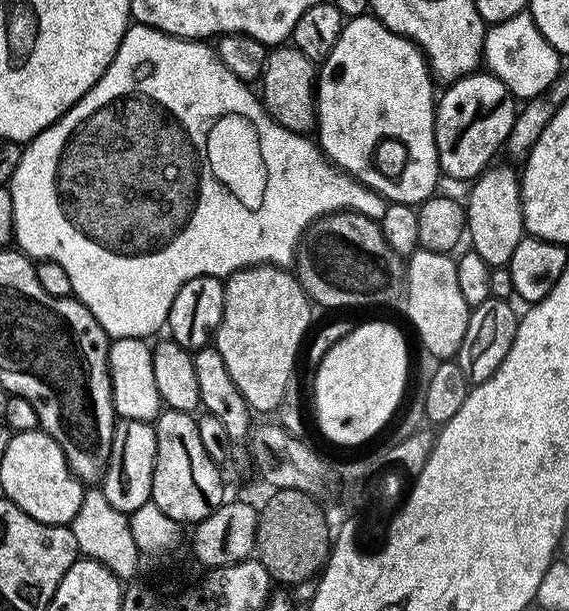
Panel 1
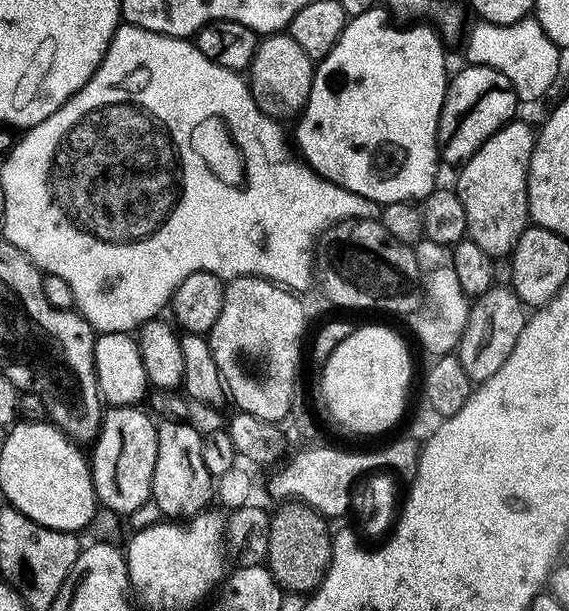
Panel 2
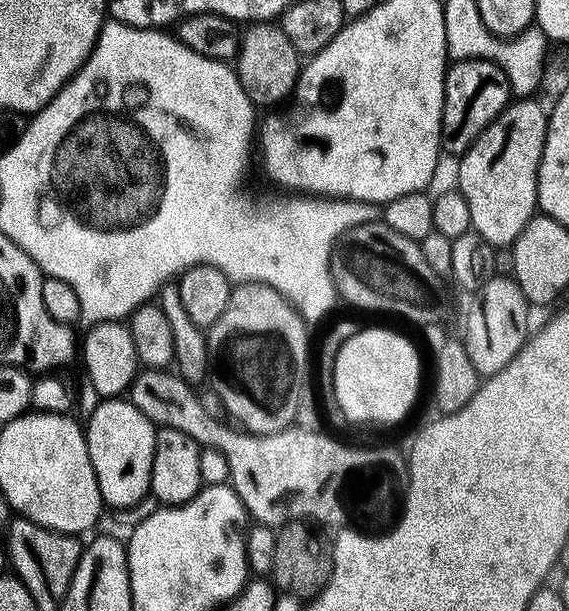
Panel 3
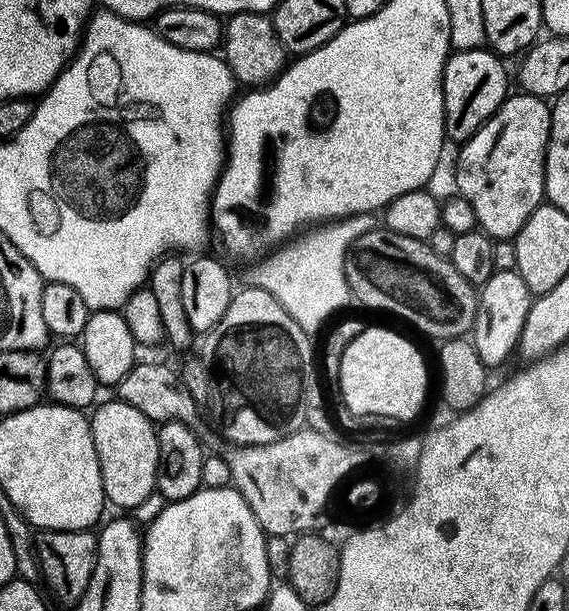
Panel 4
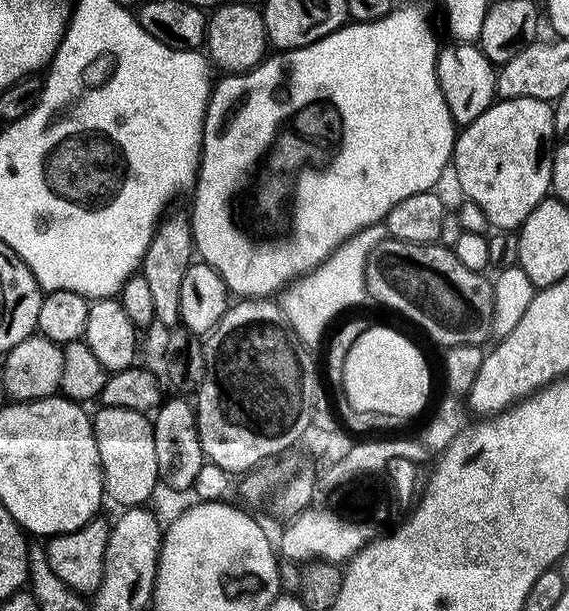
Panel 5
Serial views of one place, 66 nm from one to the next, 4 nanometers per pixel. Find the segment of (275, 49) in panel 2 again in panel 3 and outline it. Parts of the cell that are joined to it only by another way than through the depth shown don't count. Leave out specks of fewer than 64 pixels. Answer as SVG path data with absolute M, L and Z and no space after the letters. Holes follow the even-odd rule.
M256 22L249 28L252 29L243 33L234 71L240 77L240 85L244 87L253 104L261 109L272 108L284 99L287 101L295 93L302 71L302 57L294 42L286 38L279 23Z

